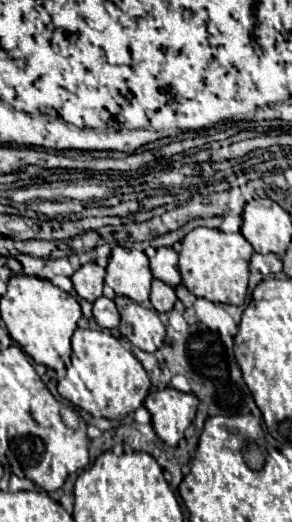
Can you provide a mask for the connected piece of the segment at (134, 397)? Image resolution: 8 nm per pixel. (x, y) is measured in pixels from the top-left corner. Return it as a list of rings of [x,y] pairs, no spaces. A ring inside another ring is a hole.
[[[77,328],[71,338],[71,366],[65,376],[59,378],[59,394],[89,412],[95,418],[123,420],[127,414],[143,406],[149,392],[149,378],[141,362],[109,332],[109,330],[83,330]]]

